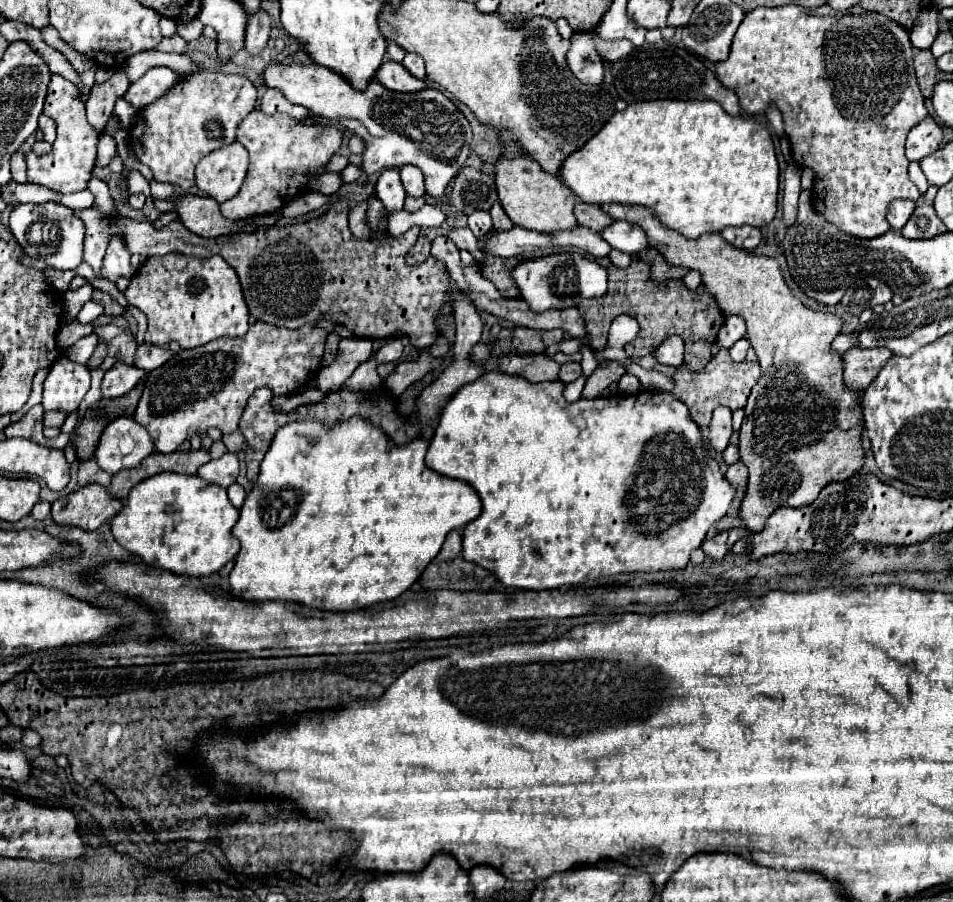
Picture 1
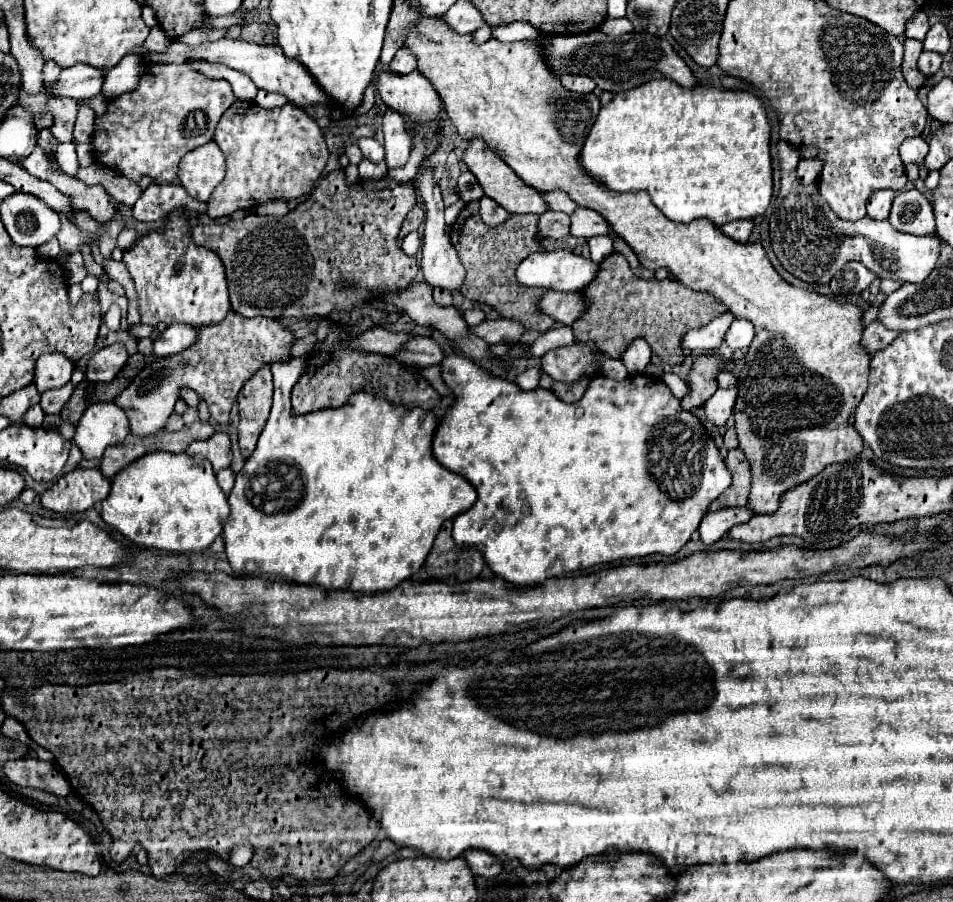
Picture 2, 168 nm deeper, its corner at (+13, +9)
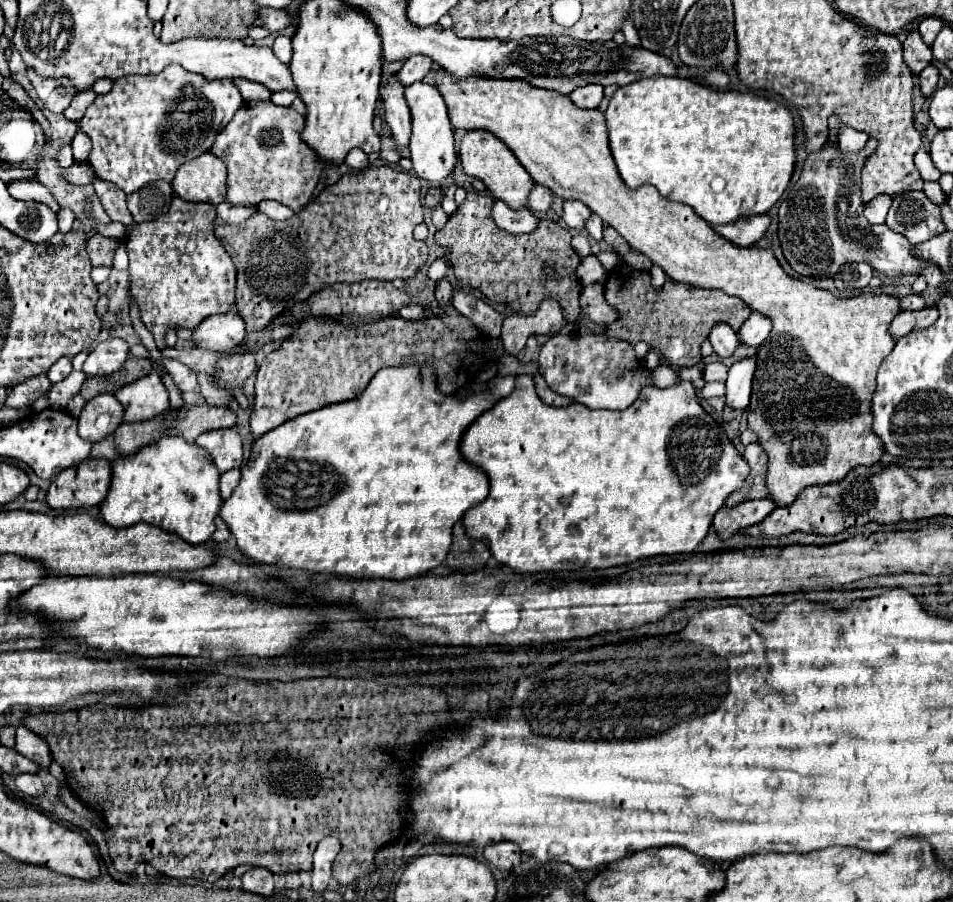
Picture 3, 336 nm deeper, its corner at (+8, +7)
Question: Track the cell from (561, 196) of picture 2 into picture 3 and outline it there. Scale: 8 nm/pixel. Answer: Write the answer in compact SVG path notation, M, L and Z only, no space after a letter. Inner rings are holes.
M533 184L533 192L529 192L527 208L533 212L545 214L549 210L549 204L551 204L551 190L541 184Z

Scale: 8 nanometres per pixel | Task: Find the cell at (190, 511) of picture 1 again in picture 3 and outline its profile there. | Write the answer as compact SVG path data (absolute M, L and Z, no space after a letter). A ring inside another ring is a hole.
M165 436L161 442L153 442L153 446L145 446L145 450L137 450L133 458L115 458L111 486L101 502L101 516L113 528L125 528L137 522L147 522L159 526L163 530L175 532L189 544L205 544L215 532L215 514L219 512L223 500L219 496L219 472L213 466L211 454L197 446L189 444L179 436Z

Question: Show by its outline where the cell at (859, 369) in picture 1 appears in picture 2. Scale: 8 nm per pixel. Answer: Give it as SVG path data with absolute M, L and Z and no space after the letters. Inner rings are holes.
M872 322L872 324L864 330L864 334L862 334L862 348L864 348L868 354L874 354L874 352L878 352L878 350L884 350L896 336L898 336L898 332L886 330L882 324Z

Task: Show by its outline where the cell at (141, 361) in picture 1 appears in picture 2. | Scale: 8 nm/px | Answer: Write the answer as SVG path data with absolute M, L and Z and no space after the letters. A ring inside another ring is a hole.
M172 324L168 326L152 344L154 356L170 356L174 352L180 352L196 342L198 330L190 328L186 324Z

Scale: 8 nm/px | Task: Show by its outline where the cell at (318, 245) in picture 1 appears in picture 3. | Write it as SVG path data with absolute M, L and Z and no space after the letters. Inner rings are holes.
M381 166L371 170L349 170L337 184L325 188L307 208L289 220L277 222L263 212L253 212L251 218L241 224L217 226L215 234L237 266L237 310L245 318L247 332L259 332L275 314L297 302L305 302L323 286L335 282L361 282L367 278L411 278L427 262L427 244L413 238L413 228L421 222L421 180L409 172Z

